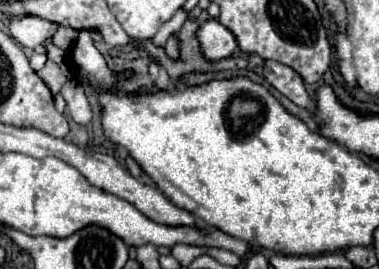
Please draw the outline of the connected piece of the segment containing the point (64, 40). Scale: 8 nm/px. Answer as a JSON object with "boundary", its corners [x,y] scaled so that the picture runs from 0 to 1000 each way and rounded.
{"boundary":[[[158,97],[153,119],[137,134],[137,156],[142,156],[148,171],[190,171],[190,156],[201,149],[201,134],[206,134],[206,119],[201,119],[195,104],[169,104],[169,97]]]}

